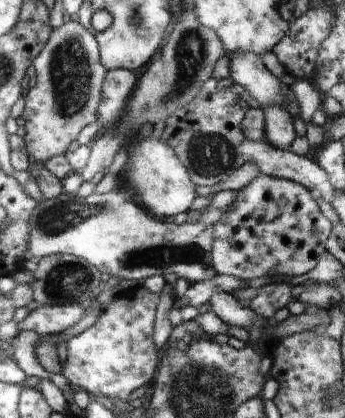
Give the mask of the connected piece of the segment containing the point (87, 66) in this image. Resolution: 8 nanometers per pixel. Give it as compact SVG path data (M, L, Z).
M73 20L54 28L48 43L34 60L34 69L37 81L24 99L21 115L26 121L23 140L29 161L44 165L45 161L64 155L82 127L96 121L96 107L101 107L109 71L101 61L100 45L93 32Z

